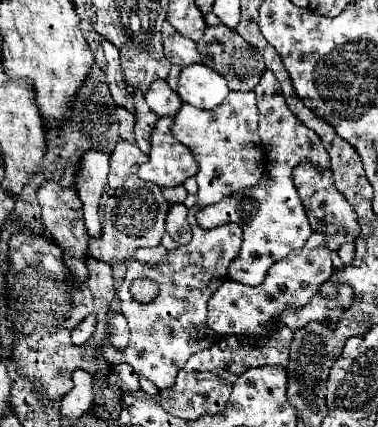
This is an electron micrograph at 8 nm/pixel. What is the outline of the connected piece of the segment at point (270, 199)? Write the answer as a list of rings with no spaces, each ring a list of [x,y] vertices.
[[[266,71],[260,79],[260,83],[254,89],[260,109],[260,137],[266,141],[266,169],[258,185],[250,189],[240,189],[238,193],[232,193],[222,203],[200,209],[196,213],[198,225],[202,227],[214,227],[228,221],[234,221],[242,225],[244,231],[244,243],[238,259],[230,265],[228,277],[232,281],[244,283],[244,285],[260,285],[266,277],[266,271],[272,263],[284,259],[290,251],[300,249],[308,237],[312,235],[312,229],[308,225],[308,217],[302,205],[302,199],[298,197],[298,191],[292,181],[292,169],[302,161],[308,159],[320,169],[330,168],[330,157],[322,145],[318,135],[310,131],[306,125],[290,113],[286,107],[286,101],[282,97],[282,89],[278,85],[278,79],[274,73]]]

